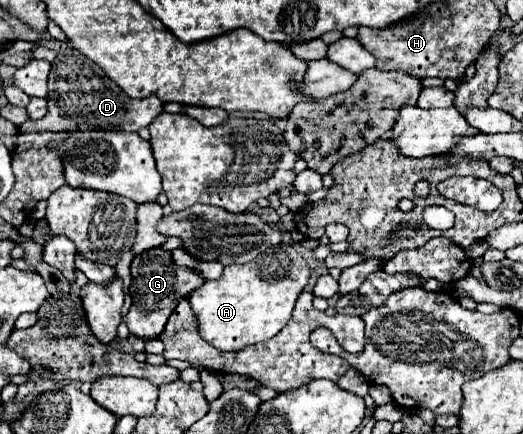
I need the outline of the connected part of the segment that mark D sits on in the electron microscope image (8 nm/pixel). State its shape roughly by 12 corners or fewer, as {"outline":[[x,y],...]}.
{"outline":[[72,47],[52,61],[54,119],[20,135],[76,129],[140,131],[164,111],[156,95],[128,97]]}

